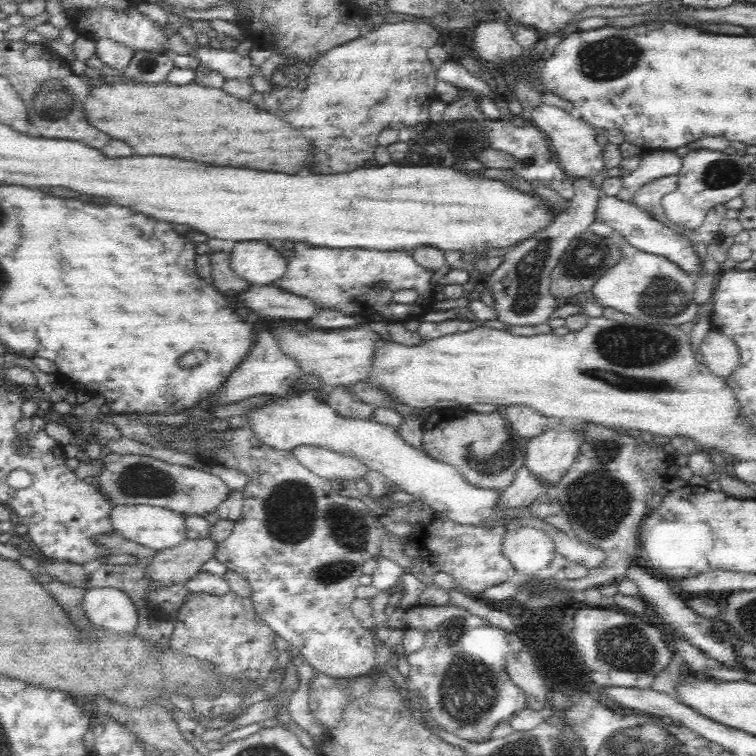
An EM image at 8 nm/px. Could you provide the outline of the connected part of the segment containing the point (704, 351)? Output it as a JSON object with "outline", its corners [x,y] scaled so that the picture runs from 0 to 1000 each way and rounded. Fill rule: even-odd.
{"outline":[[[938,437],[927,450],[923,466],[929,468],[933,485],[954,501],[962,501],[976,487],[974,454],[954,439]]]}

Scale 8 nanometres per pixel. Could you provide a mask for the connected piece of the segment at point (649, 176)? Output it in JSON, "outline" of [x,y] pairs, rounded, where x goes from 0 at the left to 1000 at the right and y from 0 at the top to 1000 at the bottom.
{"outline":[[[851,200],[841,225],[820,234],[821,249],[816,261],[820,265],[836,265],[841,251],[860,238],[896,231],[903,218],[903,209],[892,200]]]}

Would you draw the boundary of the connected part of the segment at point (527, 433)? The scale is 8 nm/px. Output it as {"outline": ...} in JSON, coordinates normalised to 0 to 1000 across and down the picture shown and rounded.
{"outline":[[[696,536],[669,538],[669,557],[685,581],[697,583],[714,575],[728,561],[728,556],[717,546]]]}

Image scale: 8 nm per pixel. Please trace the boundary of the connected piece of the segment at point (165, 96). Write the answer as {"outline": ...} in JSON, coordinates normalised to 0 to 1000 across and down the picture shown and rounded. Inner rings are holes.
{"outline":[[[220,110],[135,111],[122,118],[122,127],[112,135],[112,149],[124,169],[146,177],[153,185],[164,185],[177,196],[177,201],[183,201],[183,206],[233,206],[267,217],[294,217],[307,222],[336,222],[378,230],[405,225],[407,212],[413,209],[410,188],[362,151],[341,146],[331,135],[315,132],[295,118],[275,116],[261,110],[249,114]]]}

